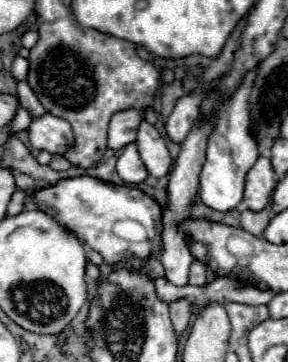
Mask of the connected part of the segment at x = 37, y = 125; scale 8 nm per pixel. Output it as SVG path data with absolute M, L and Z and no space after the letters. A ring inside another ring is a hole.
M50 113L34 119L28 133L32 147L48 153L64 155L64 151L68 151L68 147L74 143L72 125L66 119L60 119Z

